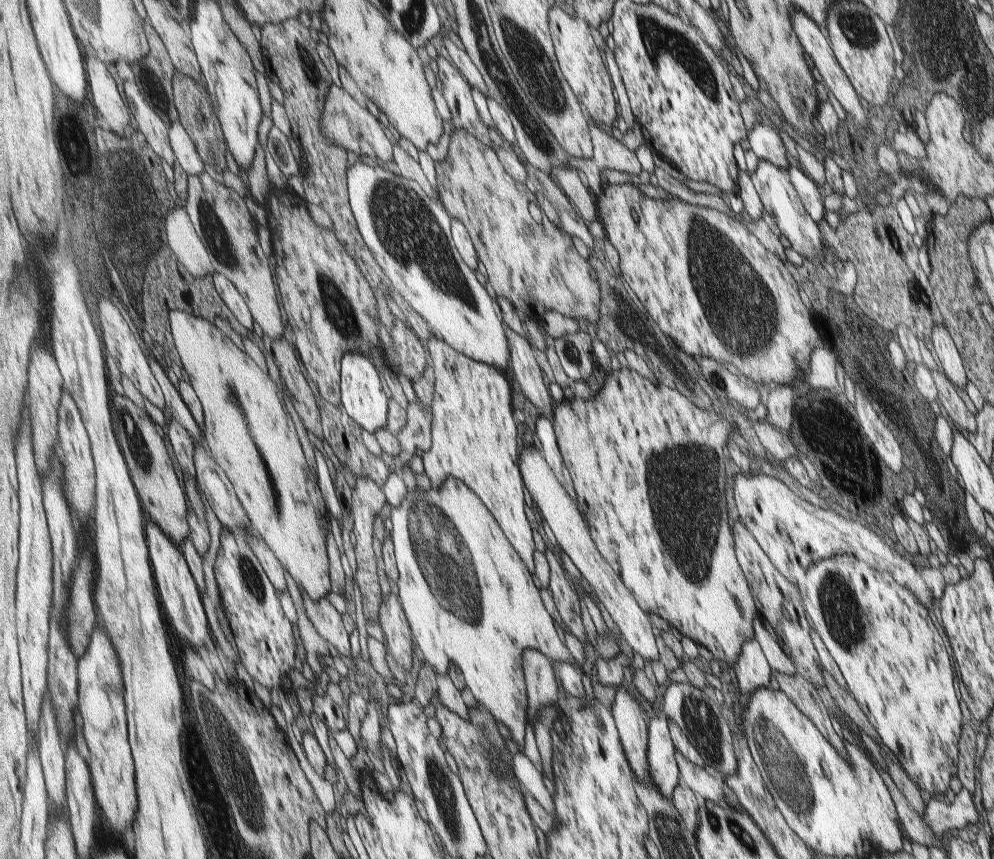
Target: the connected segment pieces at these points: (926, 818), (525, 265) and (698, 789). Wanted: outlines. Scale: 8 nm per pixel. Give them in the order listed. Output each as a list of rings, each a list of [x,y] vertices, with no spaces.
[[[961,788],[954,794],[952,802],[945,801],[942,797],[932,796],[924,806],[923,822],[931,826],[937,838],[944,839],[943,834],[949,830],[961,830],[967,824],[977,824],[978,814],[973,806],[972,796]]]
[[[457,129],[452,134],[450,151],[448,152],[447,158],[443,162],[434,161],[433,165],[435,170],[436,189],[439,192],[439,201],[441,201],[443,206],[445,206],[447,214],[451,214],[451,216],[453,216],[453,218],[457,218],[457,220],[463,220],[463,222],[465,222],[465,226],[469,228],[469,232],[471,232],[471,240],[473,240],[473,246],[475,246],[475,252],[477,252],[477,257],[485,268],[489,284],[499,298],[503,298],[504,300],[509,300],[511,302],[511,298],[519,298],[519,296],[515,296],[515,292],[513,292],[513,290],[527,290],[529,306],[531,306],[531,302],[535,302],[533,306],[541,306],[541,310],[543,310],[543,312],[541,312],[541,320],[533,321],[540,325],[546,334],[547,330],[545,330],[545,318],[543,318],[543,316],[545,316],[547,312],[560,312],[561,314],[571,317],[578,322],[587,323],[589,325],[599,322],[599,318],[601,318],[601,290],[599,290],[597,272],[593,270],[591,262],[587,261],[585,251],[573,237],[565,233],[563,229],[560,229],[547,216],[547,214],[543,212],[540,208],[538,196],[535,196],[535,194],[533,194],[533,192],[531,192],[525,184],[521,184],[521,182],[515,180],[515,178],[507,172],[507,169],[503,168],[501,159],[497,156],[497,152],[495,152],[493,148],[489,148],[489,146],[487,146],[484,142],[481,142],[476,136],[473,136],[473,134],[465,134],[465,130]]]
[[[676,754],[676,766],[678,768],[678,777],[685,782],[689,790],[699,794],[705,801],[719,802],[724,798],[721,791],[722,781],[711,778],[705,770],[699,766],[695,766],[686,760],[681,754]]]

